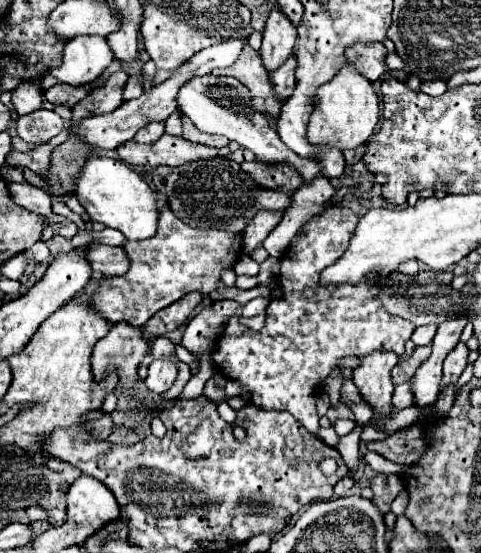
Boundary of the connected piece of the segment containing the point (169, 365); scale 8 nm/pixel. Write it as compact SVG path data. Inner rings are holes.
M156 359L156 361L150 365L148 377L144 379L144 383L146 383L146 387L148 387L152 393L160 395L160 393L164 393L166 389L172 387L174 375L176 375L176 365L172 363L172 359Z

